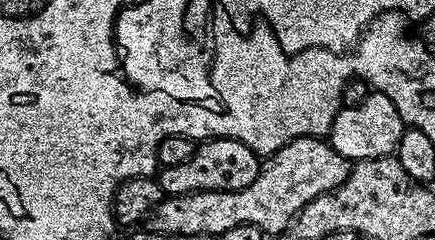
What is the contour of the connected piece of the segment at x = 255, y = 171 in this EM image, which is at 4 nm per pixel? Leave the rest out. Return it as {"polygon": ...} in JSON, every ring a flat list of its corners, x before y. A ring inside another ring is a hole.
{"polygon":[[214,137,202,141,196,146,191,159,177,166,162,168,159,173,161,189,167,195,174,193,192,193,195,189,203,191,231,191,247,187,255,183,255,175,259,175,262,158,251,147,230,137]]}

